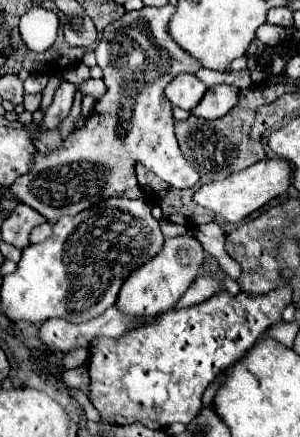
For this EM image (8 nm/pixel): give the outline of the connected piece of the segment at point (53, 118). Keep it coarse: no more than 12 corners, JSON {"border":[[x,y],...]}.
{"border":[[61,83],[39,129],[55,129],[71,111],[73,85]]}

